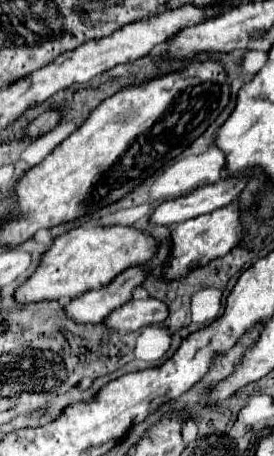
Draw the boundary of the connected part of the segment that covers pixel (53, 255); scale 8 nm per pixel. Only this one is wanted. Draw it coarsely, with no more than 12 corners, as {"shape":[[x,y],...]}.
{"shape":[[129,226],[55,238],[17,304],[67,302],[145,264],[155,242]]}

